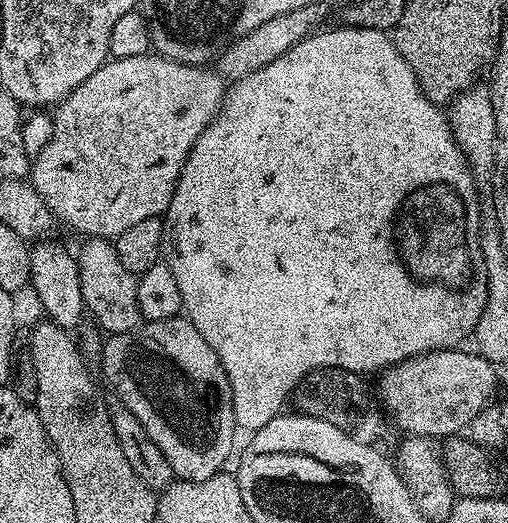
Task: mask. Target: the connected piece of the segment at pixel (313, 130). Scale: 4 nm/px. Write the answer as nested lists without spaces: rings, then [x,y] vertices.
[[[350,26],[328,27],[320,30],[313,36],[307,36],[297,46],[285,50],[281,58],[273,58],[269,66],[261,70],[253,70],[245,76],[238,77],[235,84],[226,89],[223,106],[219,109],[215,120],[197,138],[197,142],[191,147],[191,153],[183,163],[183,169],[179,172],[179,181],[173,190],[173,198],[169,202],[165,213],[165,228],[169,233],[169,263],[173,270],[173,278],[177,278],[177,286],[181,289],[183,299],[183,312],[191,325],[199,331],[201,338],[213,346],[213,354],[221,362],[225,374],[229,378],[231,397],[233,398],[233,414],[235,415],[236,429],[245,430],[250,434],[261,430],[265,422],[273,422],[273,418],[284,411],[283,403],[292,399],[295,388],[313,370],[318,368],[340,368],[360,374],[378,374],[385,368],[392,368],[394,364],[405,362],[414,356],[420,356],[423,352],[440,352],[442,348],[453,348],[462,345],[463,339],[470,337],[475,331],[481,314],[487,305],[487,266],[485,263],[485,251],[479,241],[479,192],[475,182],[475,176],[467,164],[467,157],[457,146],[455,136],[451,133],[450,123],[444,109],[435,104],[421,90],[413,70],[409,70],[409,64],[397,50],[394,39],[386,31],[378,28],[352,28]]]

